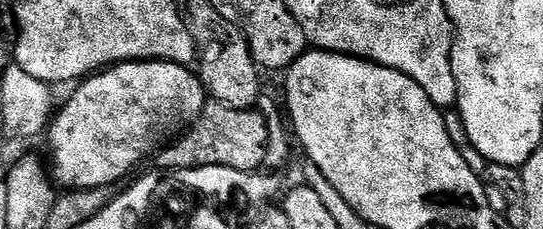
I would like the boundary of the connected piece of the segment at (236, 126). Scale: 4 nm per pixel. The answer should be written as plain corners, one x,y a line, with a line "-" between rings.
209,99
191,129
185,131
175,143
159,149
153,155
152,163
154,162
158,168
156,170
160,172
226,166
227,169
254,174
258,172
258,168
265,167
269,143
268,124
260,110
231,108
222,102

